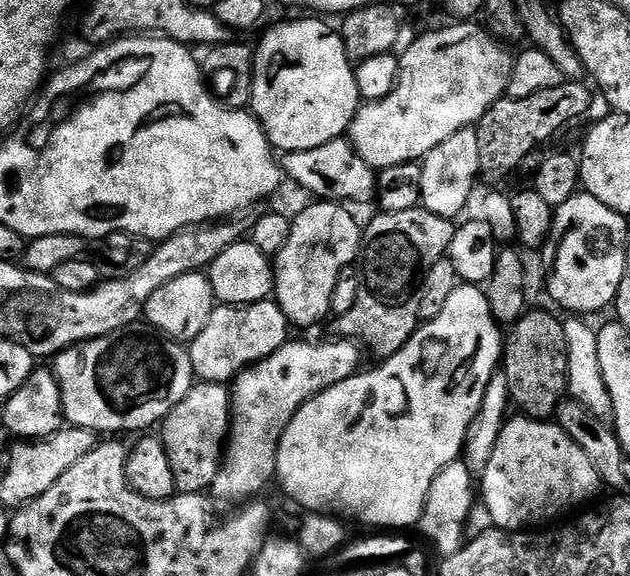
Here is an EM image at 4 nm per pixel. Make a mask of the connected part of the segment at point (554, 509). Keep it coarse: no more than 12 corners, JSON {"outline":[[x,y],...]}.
{"outline":[[506,419],[479,476],[493,527],[548,525],[602,487],[556,423]]}

